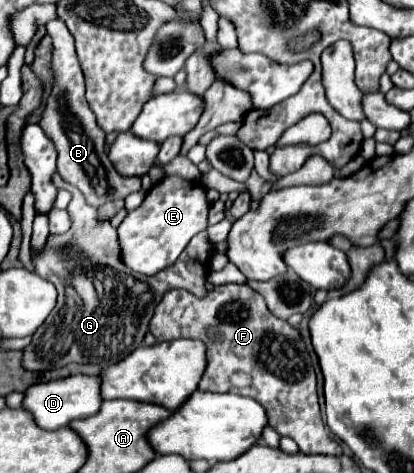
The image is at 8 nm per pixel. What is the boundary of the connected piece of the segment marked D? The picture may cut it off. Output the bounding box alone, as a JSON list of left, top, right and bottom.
[23,375,101,429]

